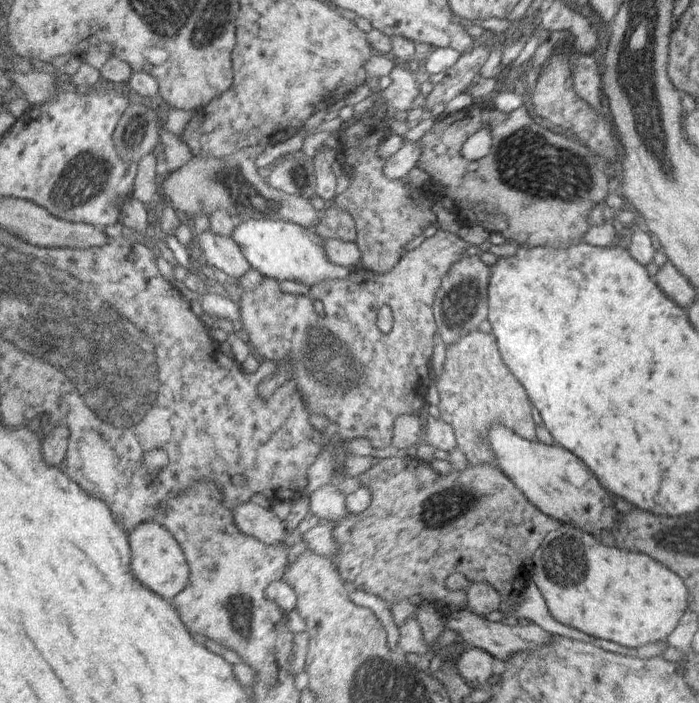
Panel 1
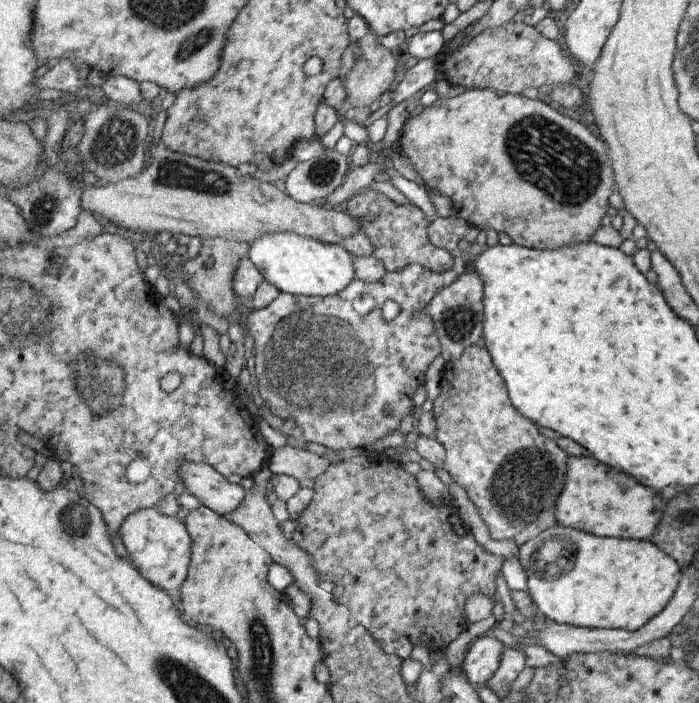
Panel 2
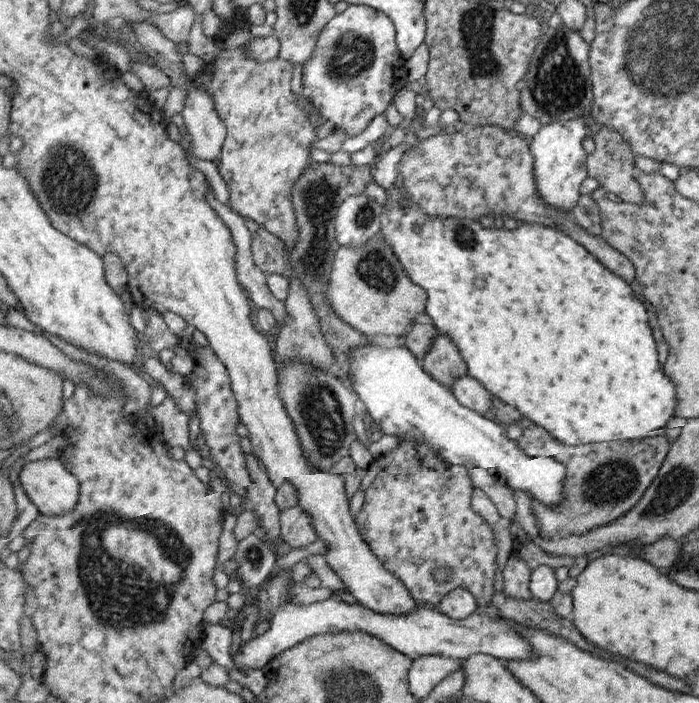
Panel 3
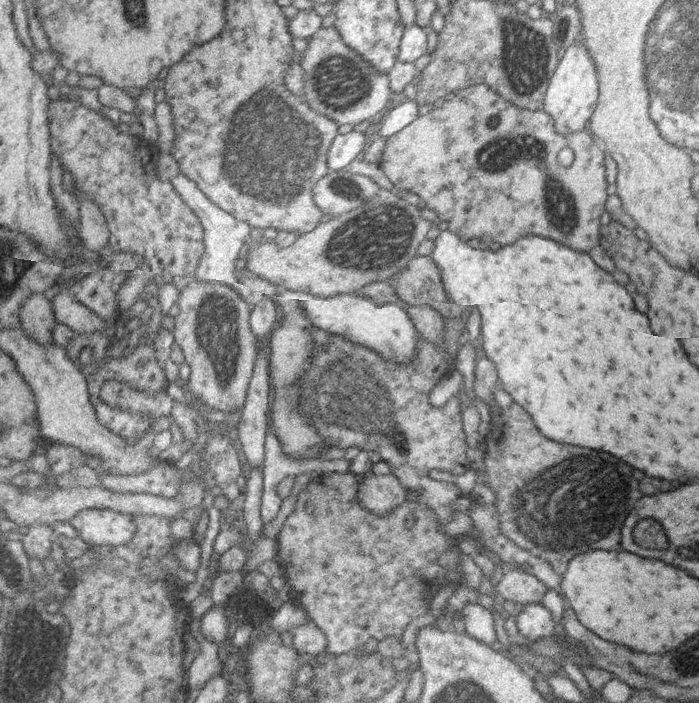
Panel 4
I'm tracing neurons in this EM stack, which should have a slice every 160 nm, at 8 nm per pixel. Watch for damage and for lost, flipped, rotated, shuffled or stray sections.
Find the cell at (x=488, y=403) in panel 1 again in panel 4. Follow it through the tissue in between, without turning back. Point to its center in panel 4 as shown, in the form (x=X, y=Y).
(x=556, y=501)

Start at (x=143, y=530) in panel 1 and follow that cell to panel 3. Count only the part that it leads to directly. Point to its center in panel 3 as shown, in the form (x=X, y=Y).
(x=55, y=491)

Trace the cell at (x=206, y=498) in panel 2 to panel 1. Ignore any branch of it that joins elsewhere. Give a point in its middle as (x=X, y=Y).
(x=257, y=521)

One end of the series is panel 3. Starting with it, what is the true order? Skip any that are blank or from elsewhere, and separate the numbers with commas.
3, 4, 2, 1

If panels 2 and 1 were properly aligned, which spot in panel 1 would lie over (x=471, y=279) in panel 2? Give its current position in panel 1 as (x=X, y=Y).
(x=466, y=283)

